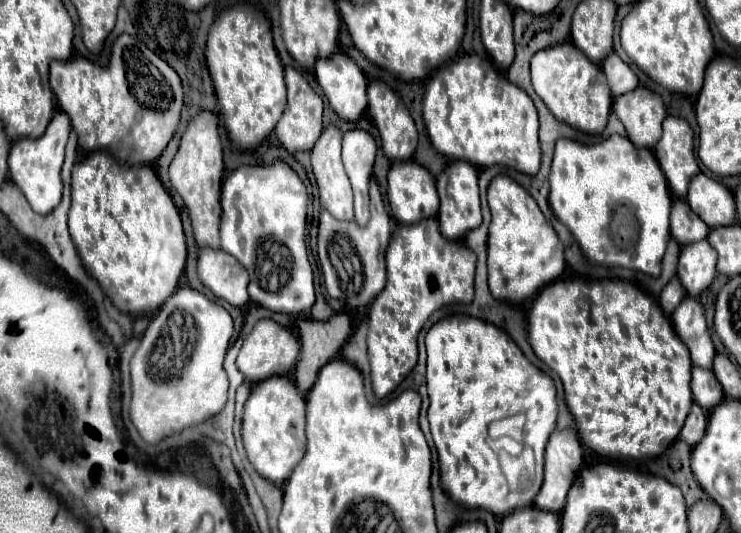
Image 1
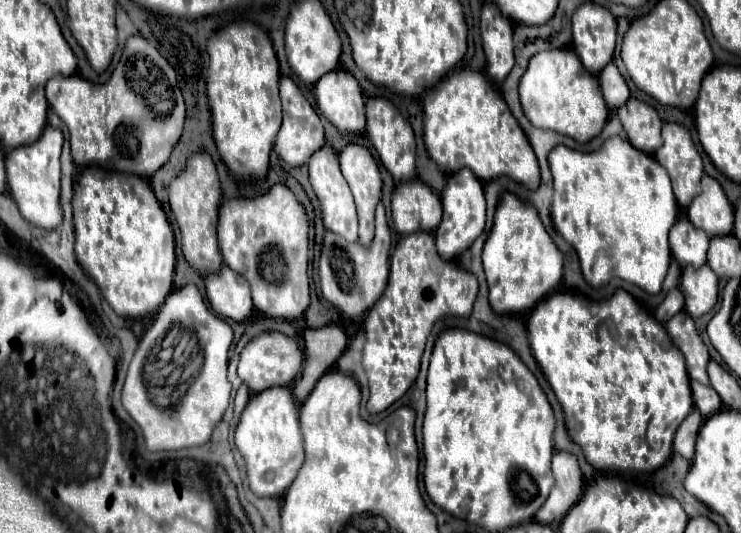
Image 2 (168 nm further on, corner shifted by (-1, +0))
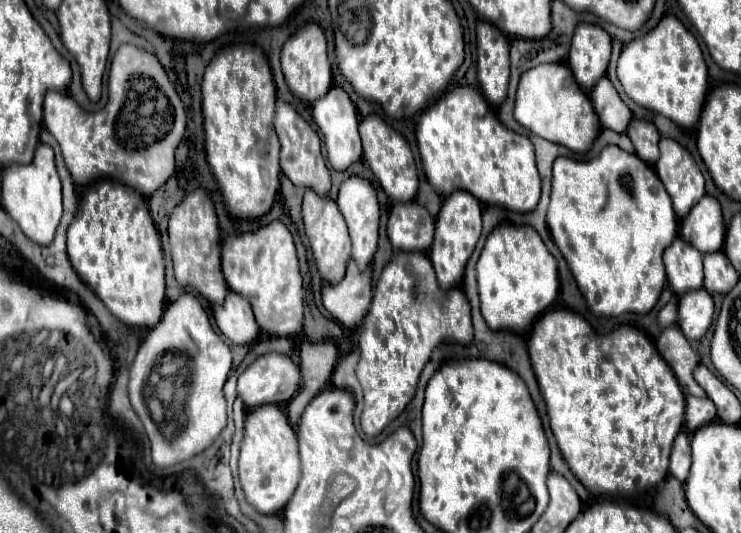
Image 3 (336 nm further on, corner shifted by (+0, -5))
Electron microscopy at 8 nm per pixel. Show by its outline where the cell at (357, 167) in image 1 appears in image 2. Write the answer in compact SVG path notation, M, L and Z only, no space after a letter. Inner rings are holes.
M348 143L340 151L340 169L352 189L358 207L360 243L368 245L374 237L374 209L380 201L382 189L378 163L364 145Z

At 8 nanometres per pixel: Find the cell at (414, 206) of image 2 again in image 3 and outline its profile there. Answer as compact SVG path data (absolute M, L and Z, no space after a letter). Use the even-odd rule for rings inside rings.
M417 202L395 204L389 214L387 234L395 250L423 250L427 252L433 242L435 220L427 208Z

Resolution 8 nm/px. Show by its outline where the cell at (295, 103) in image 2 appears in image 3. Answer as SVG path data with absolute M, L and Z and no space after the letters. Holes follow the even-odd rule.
M277 100L277 112L275 112L275 128L281 142L281 168L283 174L295 184L303 188L315 190L319 196L327 196L331 190L331 176L327 170L327 164L321 154L321 138L317 132L283 100Z

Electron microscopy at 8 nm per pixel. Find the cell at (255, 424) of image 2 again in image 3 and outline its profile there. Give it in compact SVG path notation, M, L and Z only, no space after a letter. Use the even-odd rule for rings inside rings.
M259 406L247 412L245 438L239 454L239 482L245 500L261 514L279 514L293 496L301 478L295 432L279 406Z

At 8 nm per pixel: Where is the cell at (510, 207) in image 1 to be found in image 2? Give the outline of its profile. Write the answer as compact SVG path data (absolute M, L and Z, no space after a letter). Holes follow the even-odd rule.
M504 191L494 215L494 227L486 239L482 263L490 287L490 305L496 313L520 313L532 309L562 281L562 253L546 233L538 211L518 195Z

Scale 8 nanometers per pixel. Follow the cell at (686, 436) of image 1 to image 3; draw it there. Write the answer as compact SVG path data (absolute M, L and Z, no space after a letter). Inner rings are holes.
M681 432L675 438L673 452L671 452L671 462L669 462L669 474L675 476L681 484L685 484L691 468L691 450L689 450L689 438L685 432Z

